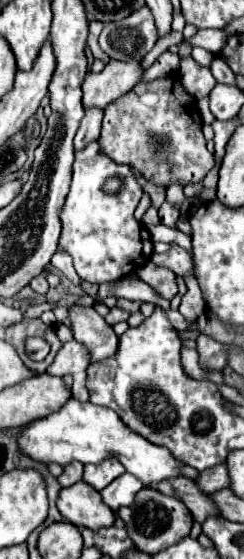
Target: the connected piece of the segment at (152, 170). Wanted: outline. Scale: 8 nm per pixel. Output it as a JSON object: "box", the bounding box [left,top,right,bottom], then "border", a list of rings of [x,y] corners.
{"box":[99,76,215,186],"border":[[[177,76],[151,84],[137,84],[103,112],[105,118],[99,138],[101,152],[117,164],[125,162],[131,168],[139,168],[147,180],[159,186],[169,186],[175,180],[181,184],[197,182],[205,178],[215,164],[213,154],[205,146],[207,142],[201,132],[203,120],[195,98],[183,90]]]}

